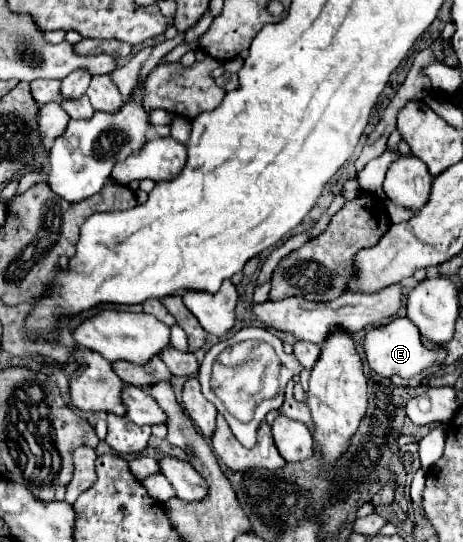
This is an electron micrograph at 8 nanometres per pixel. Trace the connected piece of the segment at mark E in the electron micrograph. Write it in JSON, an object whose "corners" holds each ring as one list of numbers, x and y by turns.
{"corners":[[397,318,385,326,369,330,365,334,365,354,367,354,369,368,383,378,391,378,391,376,413,378,413,376,429,370,433,364,443,364,447,358,447,350,443,346,431,348,431,350,425,348,421,342,419,330,407,318]]}

